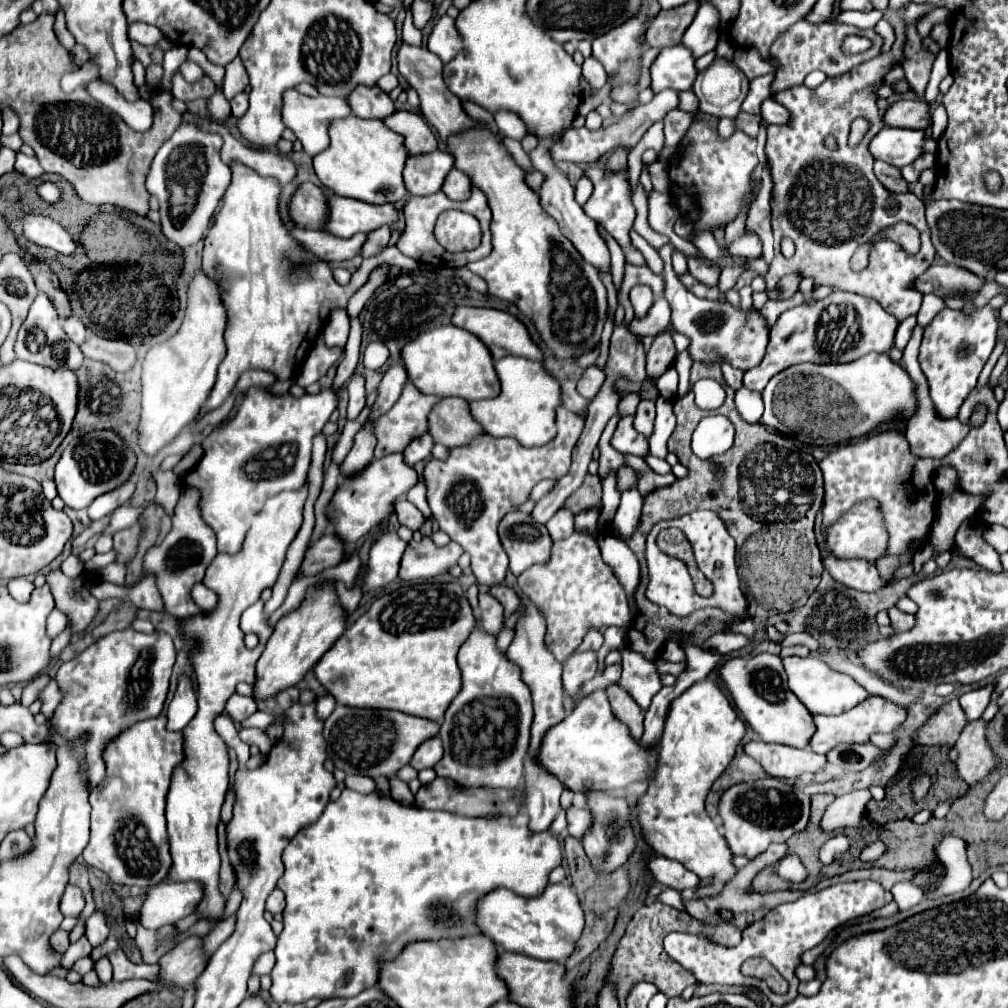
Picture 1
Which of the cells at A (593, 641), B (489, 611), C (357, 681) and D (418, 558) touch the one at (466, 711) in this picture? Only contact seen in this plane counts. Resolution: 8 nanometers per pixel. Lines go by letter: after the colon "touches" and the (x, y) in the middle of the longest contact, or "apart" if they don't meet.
A: apart
B: touches (486, 630)
C: touches (459, 671)
D: apart

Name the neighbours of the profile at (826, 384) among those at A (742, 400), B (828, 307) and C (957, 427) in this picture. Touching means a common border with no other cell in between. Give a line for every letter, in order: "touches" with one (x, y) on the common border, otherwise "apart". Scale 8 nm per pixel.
A: touches (763, 406)
B: touches (822, 363)
C: touches (913, 389)

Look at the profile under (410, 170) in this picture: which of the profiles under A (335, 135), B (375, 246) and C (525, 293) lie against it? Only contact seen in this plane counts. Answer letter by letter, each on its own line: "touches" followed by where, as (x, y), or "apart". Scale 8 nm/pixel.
A: touches (403, 178)
B: apart
C: touches (452, 156)

